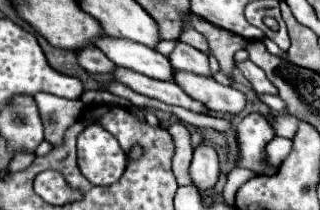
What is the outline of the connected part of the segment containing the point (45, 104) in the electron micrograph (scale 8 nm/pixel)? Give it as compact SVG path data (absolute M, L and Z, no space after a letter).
M39 92L35 96L35 102L39 106L39 114L45 128L45 138L57 148L63 144L65 130L77 122L77 118L83 112L81 100L63 100L45 92Z

